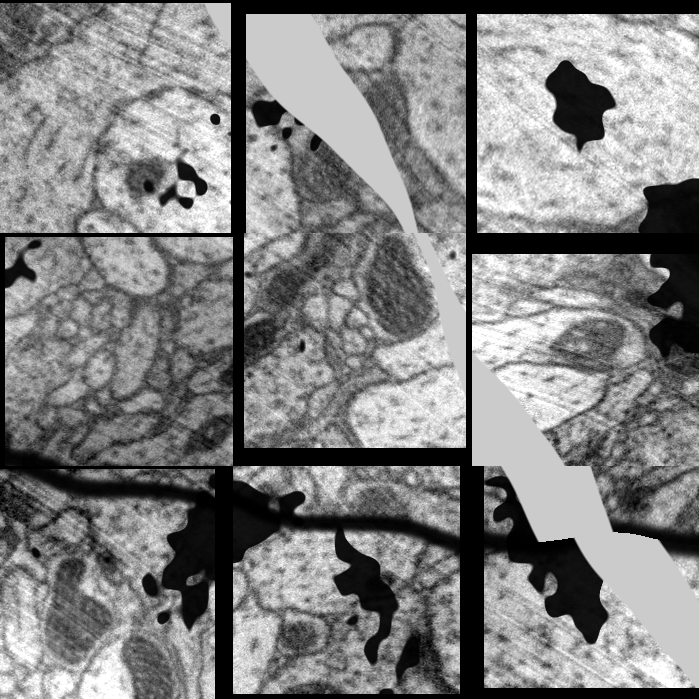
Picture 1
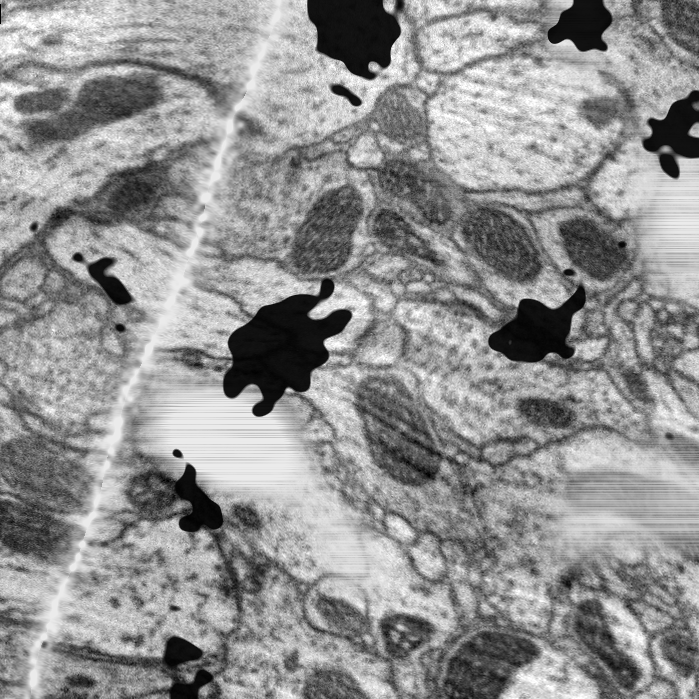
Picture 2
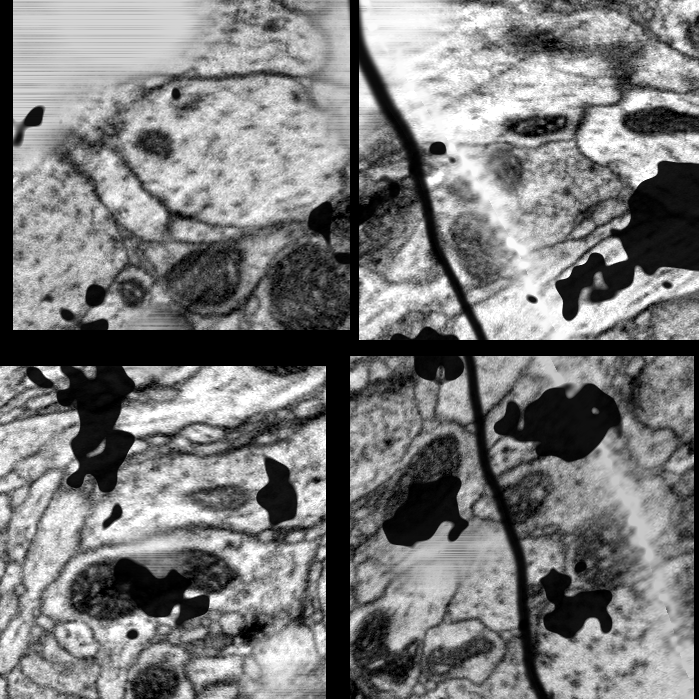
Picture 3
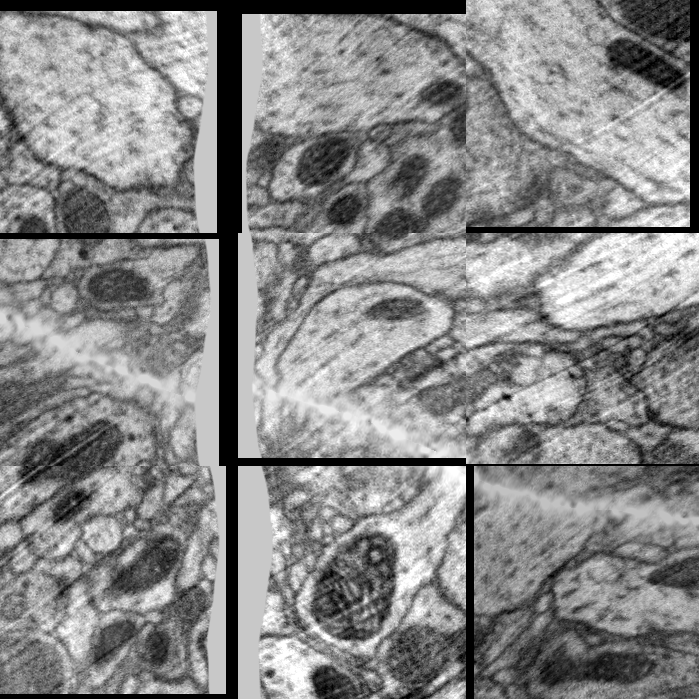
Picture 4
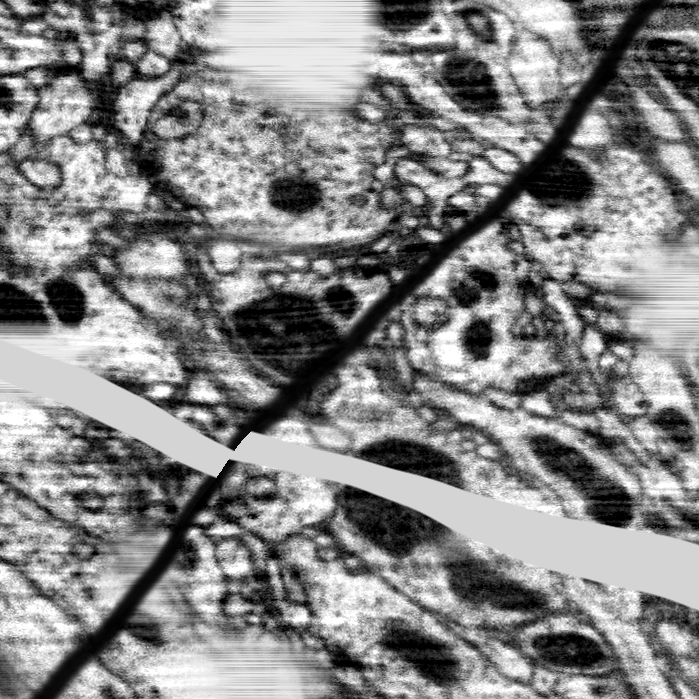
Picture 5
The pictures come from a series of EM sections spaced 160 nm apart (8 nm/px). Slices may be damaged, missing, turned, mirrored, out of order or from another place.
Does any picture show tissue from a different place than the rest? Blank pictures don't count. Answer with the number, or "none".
5

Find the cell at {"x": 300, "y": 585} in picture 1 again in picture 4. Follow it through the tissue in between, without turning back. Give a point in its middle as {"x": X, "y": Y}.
{"x": 502, "y": 554}

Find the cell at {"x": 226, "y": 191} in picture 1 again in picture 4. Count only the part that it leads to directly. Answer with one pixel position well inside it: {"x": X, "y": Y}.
{"x": 97, "y": 99}

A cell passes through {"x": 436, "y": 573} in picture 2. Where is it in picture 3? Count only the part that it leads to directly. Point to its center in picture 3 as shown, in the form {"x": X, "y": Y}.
{"x": 374, "y": 581}

